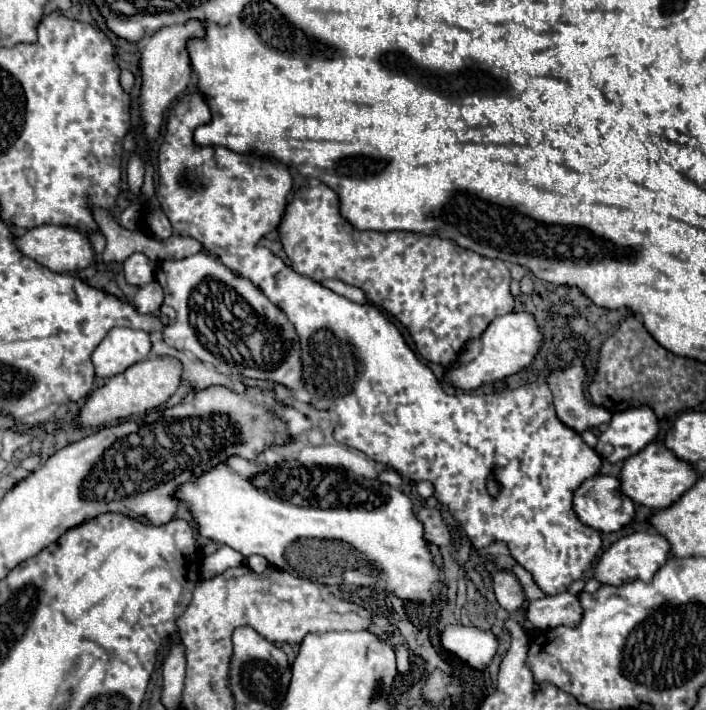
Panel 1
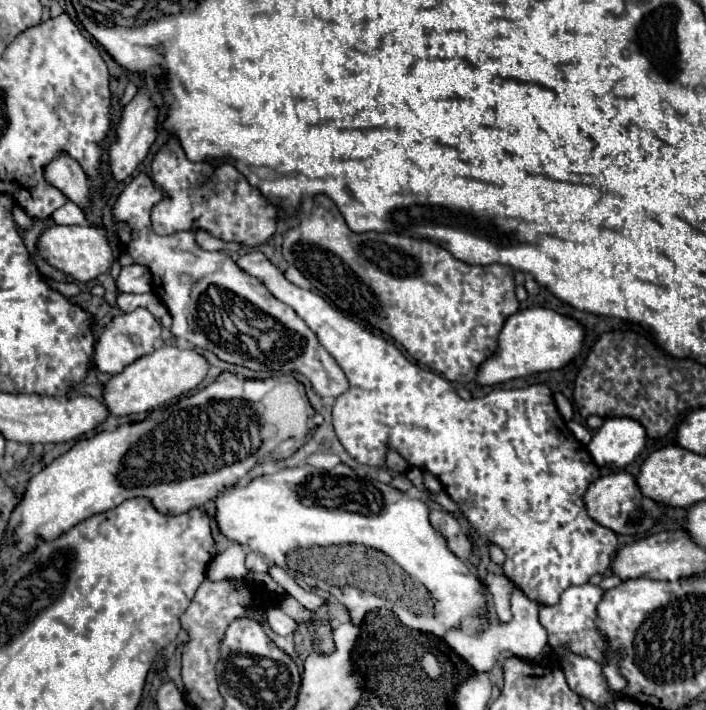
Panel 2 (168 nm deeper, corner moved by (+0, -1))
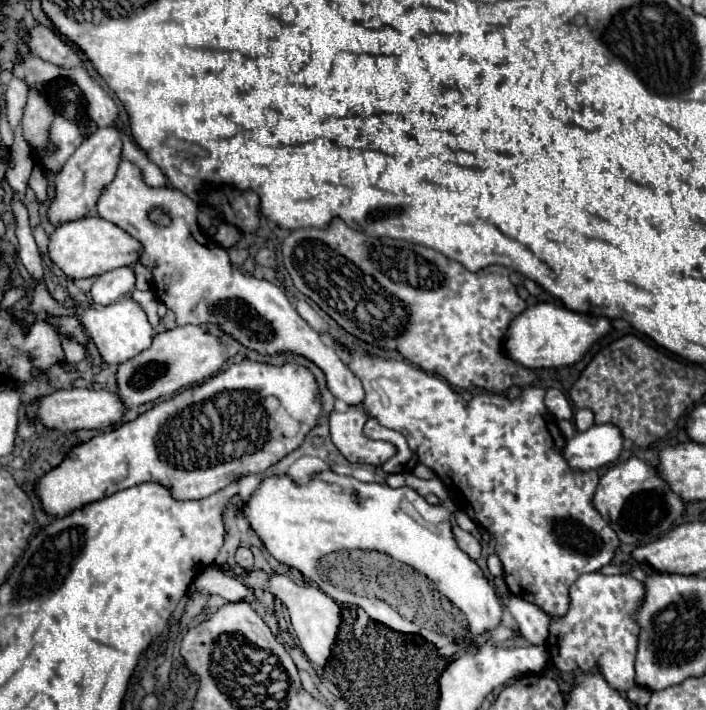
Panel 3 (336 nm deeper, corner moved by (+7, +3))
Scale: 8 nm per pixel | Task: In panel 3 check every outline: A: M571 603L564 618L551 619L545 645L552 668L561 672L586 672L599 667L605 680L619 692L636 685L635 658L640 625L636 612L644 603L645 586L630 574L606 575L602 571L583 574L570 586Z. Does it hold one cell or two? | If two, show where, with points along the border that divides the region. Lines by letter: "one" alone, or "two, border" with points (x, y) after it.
A: one

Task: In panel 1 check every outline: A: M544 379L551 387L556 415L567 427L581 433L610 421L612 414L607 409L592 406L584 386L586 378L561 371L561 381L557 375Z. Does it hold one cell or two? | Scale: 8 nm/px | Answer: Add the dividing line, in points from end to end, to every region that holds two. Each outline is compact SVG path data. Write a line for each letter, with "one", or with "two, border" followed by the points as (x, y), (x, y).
A: one

